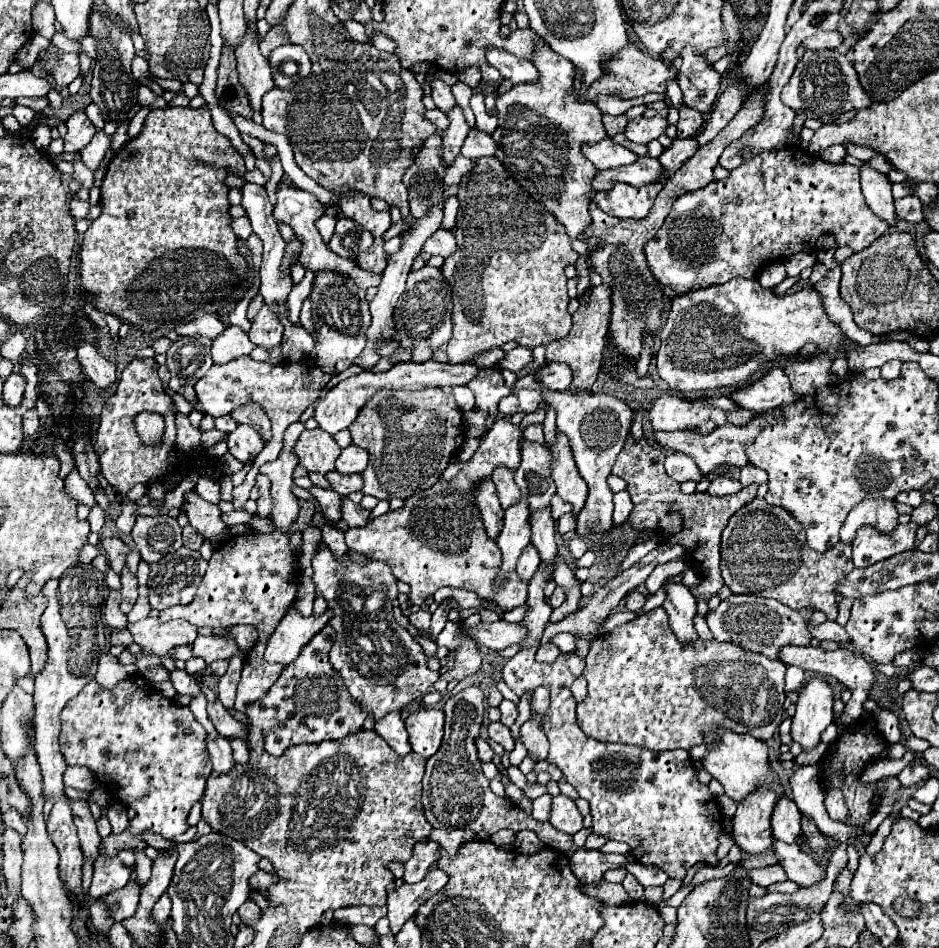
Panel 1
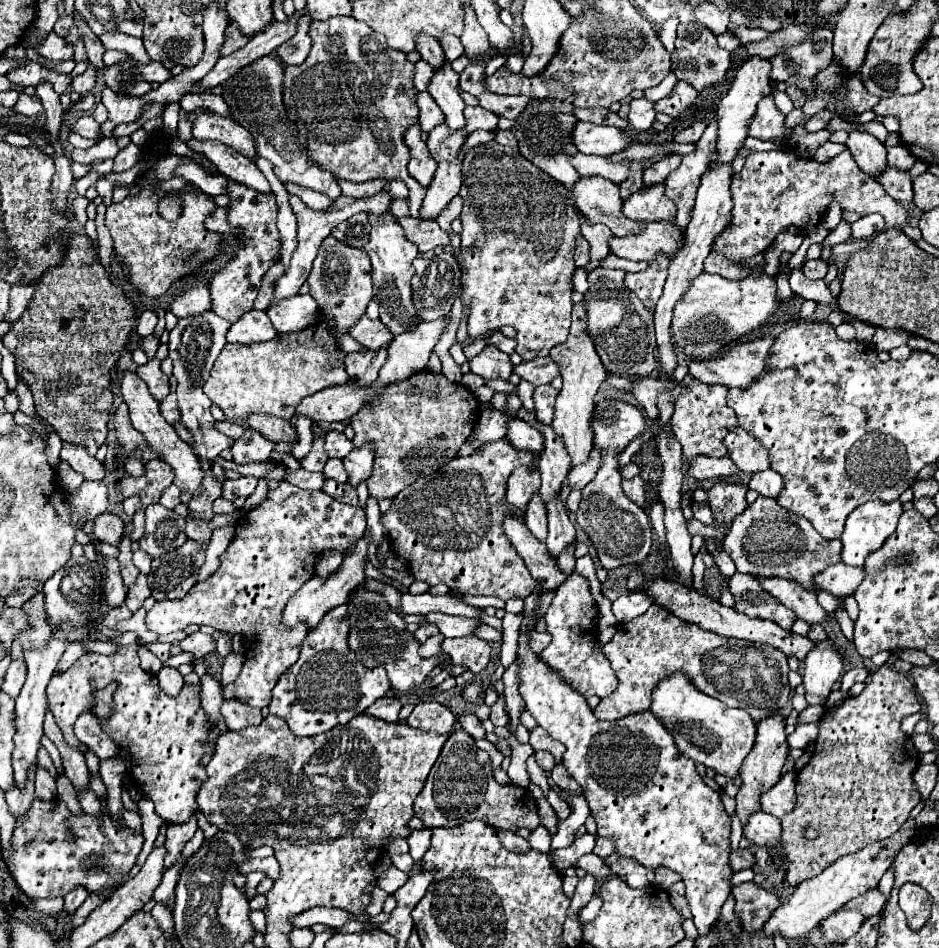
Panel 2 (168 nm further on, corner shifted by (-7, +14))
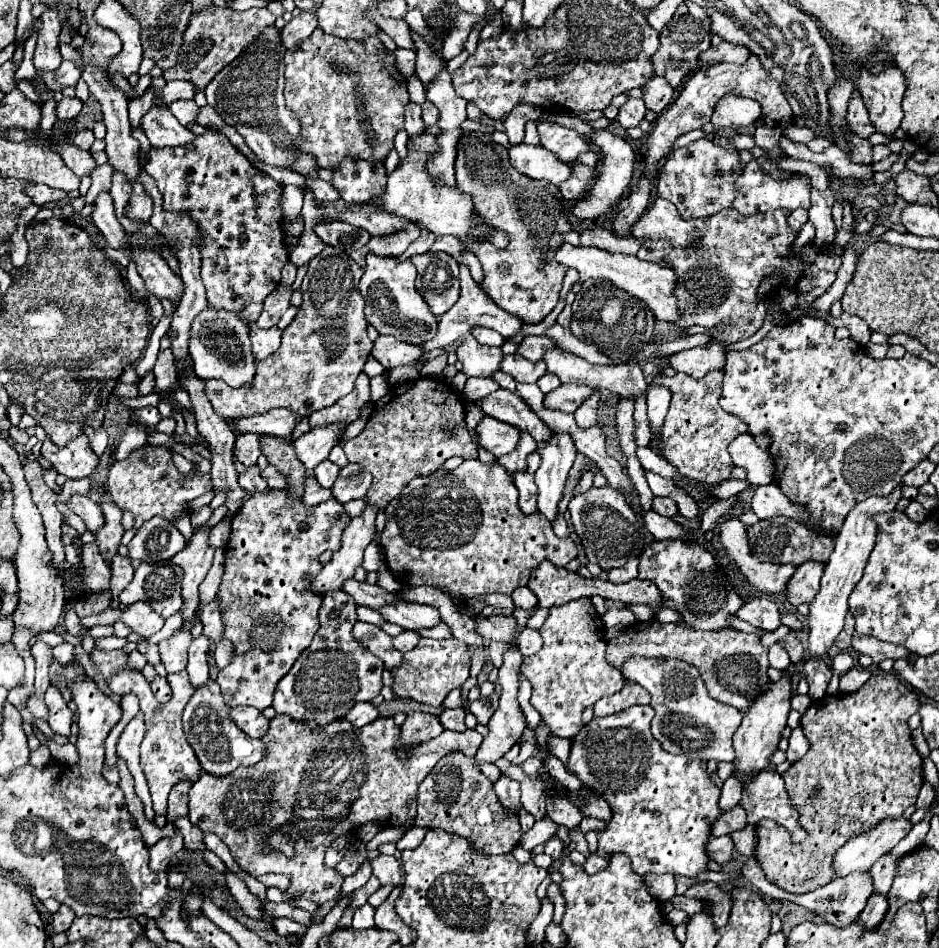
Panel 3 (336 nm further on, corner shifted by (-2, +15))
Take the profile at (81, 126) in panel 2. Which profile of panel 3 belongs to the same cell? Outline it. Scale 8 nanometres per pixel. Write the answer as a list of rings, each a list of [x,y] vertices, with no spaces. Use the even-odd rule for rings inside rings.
[[[79,131],[73,143],[75,143],[77,147],[81,147],[81,149],[89,151],[89,149],[91,149],[91,145],[93,145],[93,141],[95,141],[95,137],[93,137],[93,131]]]

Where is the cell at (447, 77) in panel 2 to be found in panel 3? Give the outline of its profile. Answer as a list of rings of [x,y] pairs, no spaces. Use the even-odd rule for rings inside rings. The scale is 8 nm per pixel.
[[[411,33],[413,37],[413,43],[415,43],[415,53],[417,53],[417,59],[415,59],[415,73],[421,77],[421,81],[427,85],[431,79],[435,79],[439,75],[439,71],[443,69],[443,63],[441,59],[433,53],[431,45],[427,45],[423,41],[421,35],[417,33]]]

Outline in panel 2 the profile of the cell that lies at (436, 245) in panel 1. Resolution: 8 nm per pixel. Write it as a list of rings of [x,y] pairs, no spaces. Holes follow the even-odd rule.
[[[408,216],[408,218],[398,218],[398,222],[402,224],[406,238],[408,238],[408,240],[412,240],[412,242],[420,248],[420,252],[434,250],[436,246],[448,246],[448,244],[450,244],[450,232],[442,230],[442,228],[438,226],[438,222],[436,222],[436,220],[424,220],[424,222],[420,222],[418,218],[410,218],[410,216]]]

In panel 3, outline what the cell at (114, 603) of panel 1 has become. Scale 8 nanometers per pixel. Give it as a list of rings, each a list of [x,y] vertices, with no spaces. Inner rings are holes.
[[[81,545],[79,549],[81,555],[81,571],[83,571],[83,581],[91,591],[103,591],[109,587],[109,565],[97,551],[97,547],[91,545]]]

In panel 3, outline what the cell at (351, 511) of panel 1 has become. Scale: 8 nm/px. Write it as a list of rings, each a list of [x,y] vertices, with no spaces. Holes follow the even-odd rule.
[[[307,477],[307,479],[305,479],[305,493],[303,493],[303,499],[301,499],[305,505],[317,505],[317,503],[327,501],[327,499],[331,499],[331,497],[333,497],[331,491],[329,491],[329,489],[323,489],[323,487],[317,483],[315,477]]]

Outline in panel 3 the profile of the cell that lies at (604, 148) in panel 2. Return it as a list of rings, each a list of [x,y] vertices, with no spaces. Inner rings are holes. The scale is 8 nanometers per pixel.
[[[537,123],[537,131],[539,131],[541,147],[549,149],[565,163],[575,161],[579,153],[591,149],[587,137],[577,135],[573,129],[563,129],[557,123]]]

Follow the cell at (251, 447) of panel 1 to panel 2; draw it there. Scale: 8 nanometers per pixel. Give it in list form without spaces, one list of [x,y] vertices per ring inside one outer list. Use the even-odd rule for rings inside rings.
[[[246,428],[244,434],[232,444],[232,456],[236,464],[268,460],[272,450],[274,450],[274,442],[270,442],[268,438],[262,438],[262,434],[258,434],[252,428]]]

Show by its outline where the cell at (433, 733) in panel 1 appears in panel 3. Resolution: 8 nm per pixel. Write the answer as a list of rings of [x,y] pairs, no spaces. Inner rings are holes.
[[[409,713],[405,723],[401,725],[399,743],[395,745],[395,753],[399,757],[407,757],[409,751],[437,735],[441,735],[443,727],[435,715],[429,713]]]

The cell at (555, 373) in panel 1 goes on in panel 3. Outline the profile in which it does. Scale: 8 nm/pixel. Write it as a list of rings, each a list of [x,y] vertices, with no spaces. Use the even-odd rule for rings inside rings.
[[[505,355],[501,361],[501,371],[511,375],[517,383],[535,383],[539,377],[545,375],[545,363],[543,361],[527,361],[521,355]]]

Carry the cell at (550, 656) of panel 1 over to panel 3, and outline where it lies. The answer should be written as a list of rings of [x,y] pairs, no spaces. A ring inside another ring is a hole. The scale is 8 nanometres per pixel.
[[[527,627],[527,629],[521,633],[521,637],[517,637],[517,645],[519,645],[519,649],[521,649],[523,655],[535,655],[537,651],[541,651],[543,639],[541,639],[539,631]]]

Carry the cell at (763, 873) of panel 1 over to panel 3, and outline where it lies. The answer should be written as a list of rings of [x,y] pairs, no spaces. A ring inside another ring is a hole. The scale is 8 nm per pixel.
[[[729,835],[725,837],[711,837],[709,845],[705,845],[705,849],[709,849],[709,859],[717,861],[719,865],[725,865],[731,861],[731,853],[733,853],[733,841]]]

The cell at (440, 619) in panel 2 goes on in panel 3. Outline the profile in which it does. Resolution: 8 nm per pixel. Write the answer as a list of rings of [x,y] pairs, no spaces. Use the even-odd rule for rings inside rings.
[[[393,601],[379,609],[381,617],[389,623],[395,623],[403,629],[421,629],[421,627],[433,627],[437,625],[439,611],[429,605],[419,603],[407,603],[407,601]]]

